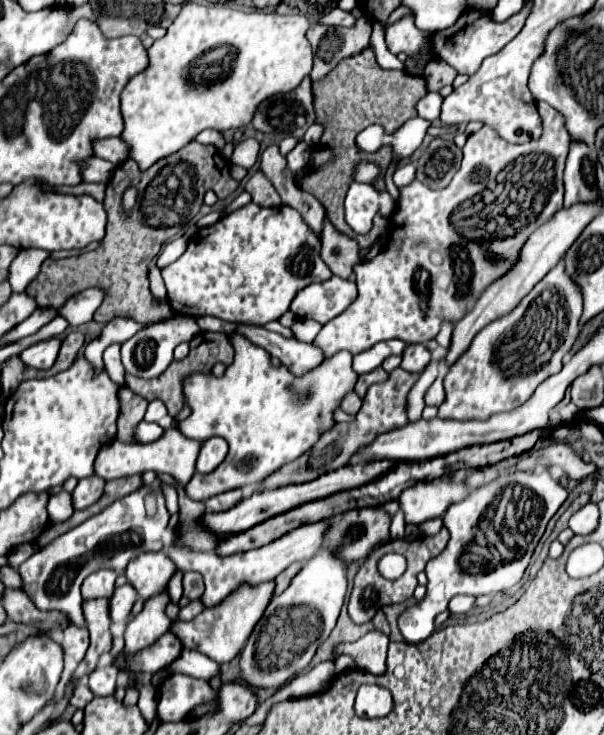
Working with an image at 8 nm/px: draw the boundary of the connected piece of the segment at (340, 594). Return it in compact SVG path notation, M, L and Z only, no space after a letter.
M323 548L303 564L291 586L273 598L263 618L257 622L241 654L241 680L255 688L279 688L293 678L297 670L307 668L317 646L325 642L335 628L339 610L347 594L347 564Z

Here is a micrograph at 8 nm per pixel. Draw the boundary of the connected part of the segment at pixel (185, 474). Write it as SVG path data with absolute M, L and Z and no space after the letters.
M177 428L165 430L159 440L149 442L149 444L123 444L119 440L111 440L97 454L95 474L99 474L105 480L117 480L117 478L125 478L125 476L143 474L147 470L153 470L153 472L171 474L185 486L195 472L195 462L197 462L197 456L199 456L199 448L201 448L199 440L185 438Z

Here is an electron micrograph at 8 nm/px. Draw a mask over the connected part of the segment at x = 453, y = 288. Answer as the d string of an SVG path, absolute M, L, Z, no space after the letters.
M539 102L537 108L543 116L543 134L537 142L509 144L493 128L483 126L467 138L461 168L447 188L431 190L417 178L413 184L399 188L399 200L389 222L389 242L371 262L355 266L359 290L355 302L341 316L323 324L315 338L325 358L339 350L355 350L359 354L391 338L407 344L429 342L437 336L441 320L461 320L467 308L473 308L479 300L481 292L517 262L519 250L529 234L563 208L563 168L571 136L565 128L565 118L555 108L545 102Z

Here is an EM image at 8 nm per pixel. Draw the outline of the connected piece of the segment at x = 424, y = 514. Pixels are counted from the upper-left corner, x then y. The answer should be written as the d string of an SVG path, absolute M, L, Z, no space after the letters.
M451 476L441 478L439 482L425 482L415 484L413 488L405 488L405 492L399 496L401 508L405 512L407 524L421 524L429 518L443 516L445 510L461 502L469 494L465 480L455 480Z

